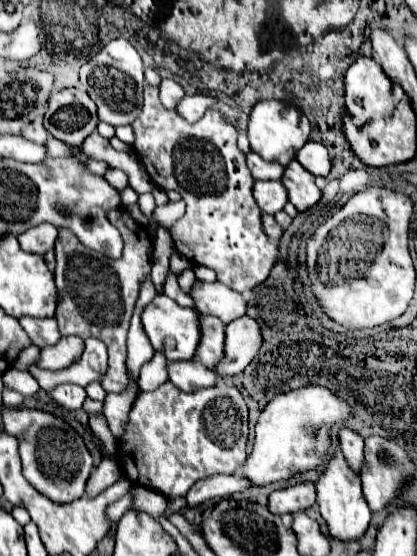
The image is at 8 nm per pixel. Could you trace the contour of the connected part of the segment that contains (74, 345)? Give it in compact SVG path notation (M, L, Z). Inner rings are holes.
M64 336L56 346L42 348L40 352L40 368L46 370L64 370L80 360L84 352L84 342L78 336Z

